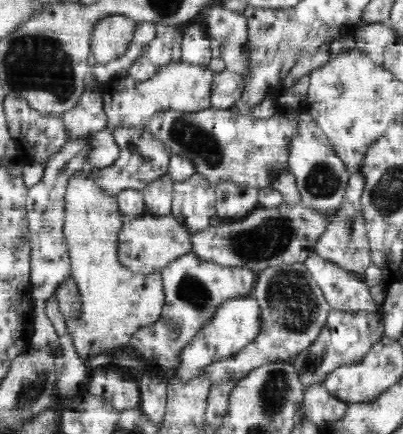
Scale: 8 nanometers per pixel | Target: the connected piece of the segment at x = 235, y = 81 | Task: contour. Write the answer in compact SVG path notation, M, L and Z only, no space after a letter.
M227 68L214 73L212 76L210 106L223 111L231 109L233 103L241 97L243 90L242 75L239 73Z

